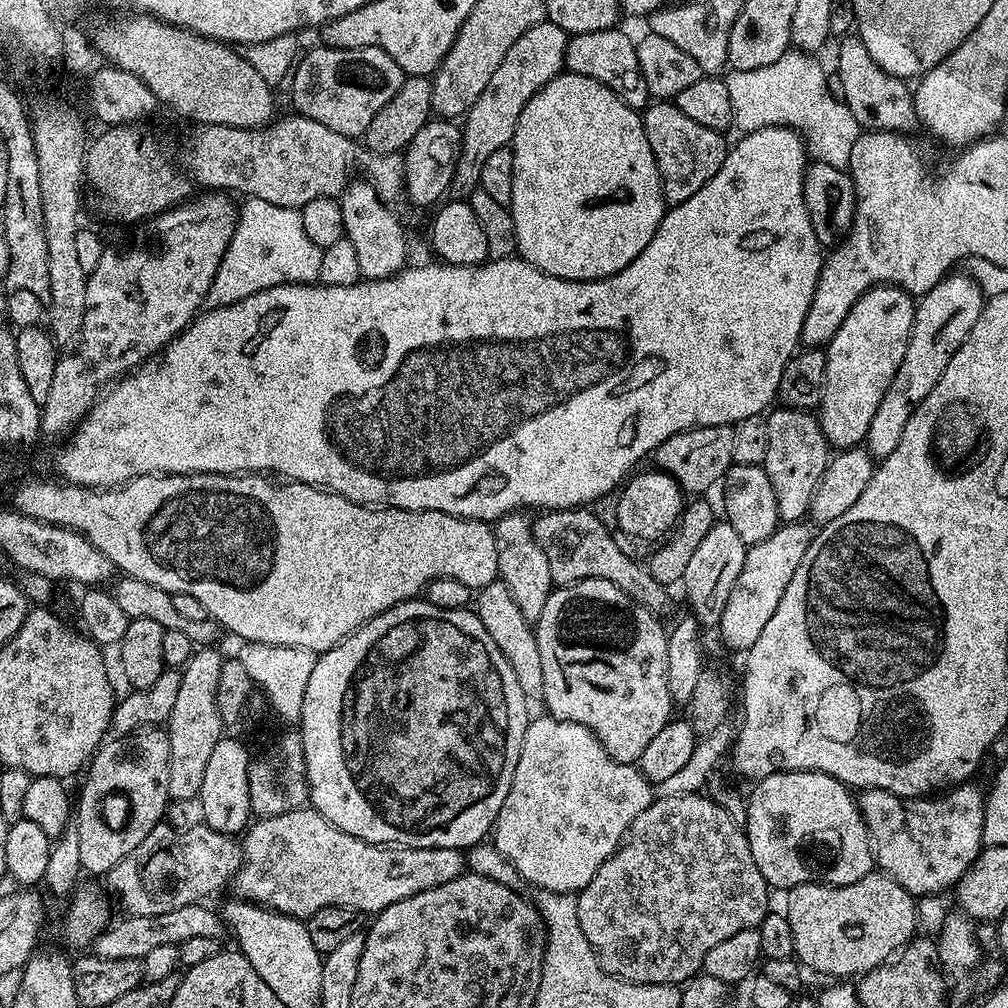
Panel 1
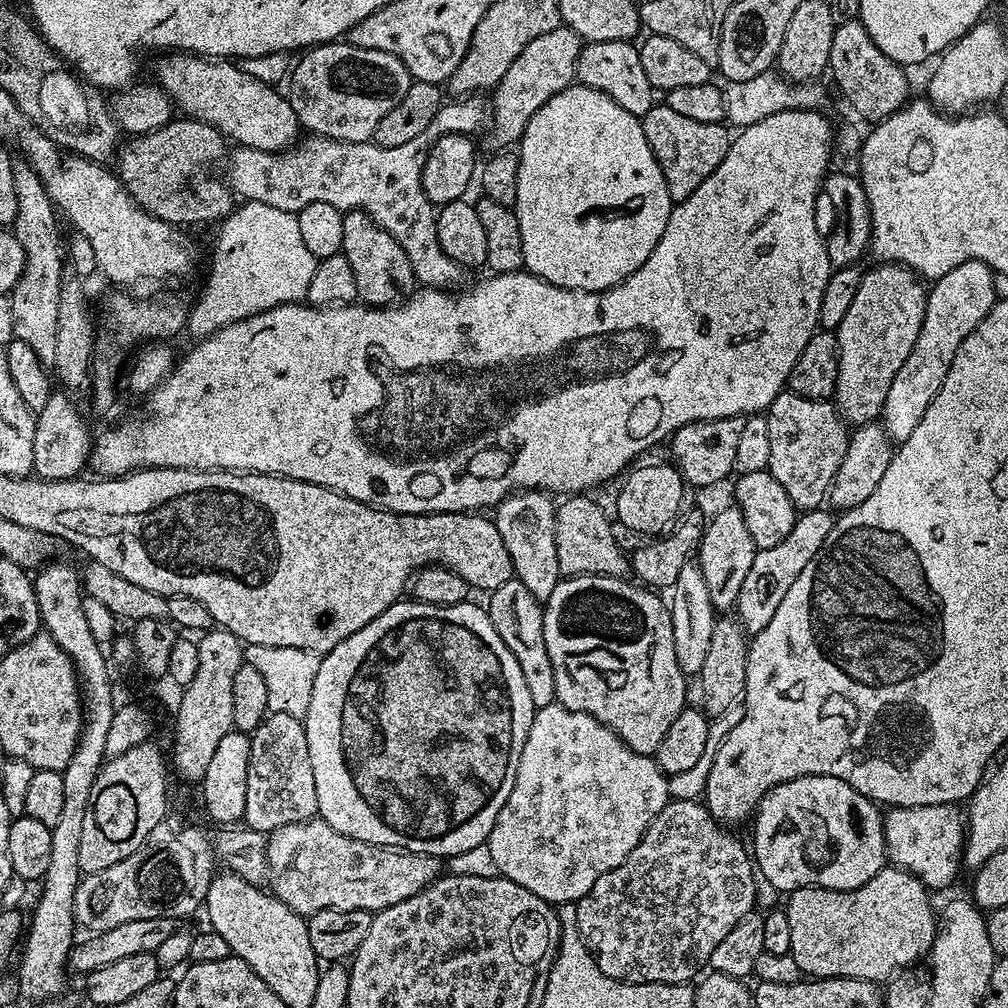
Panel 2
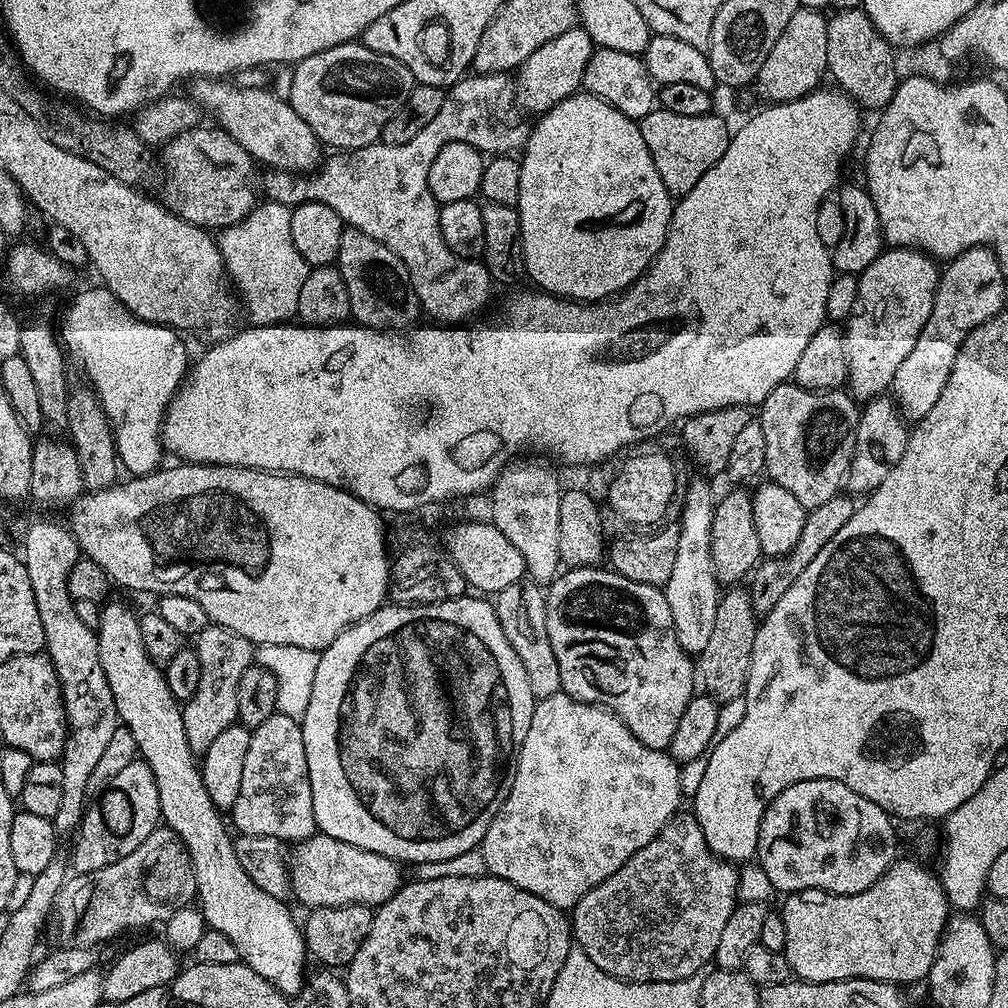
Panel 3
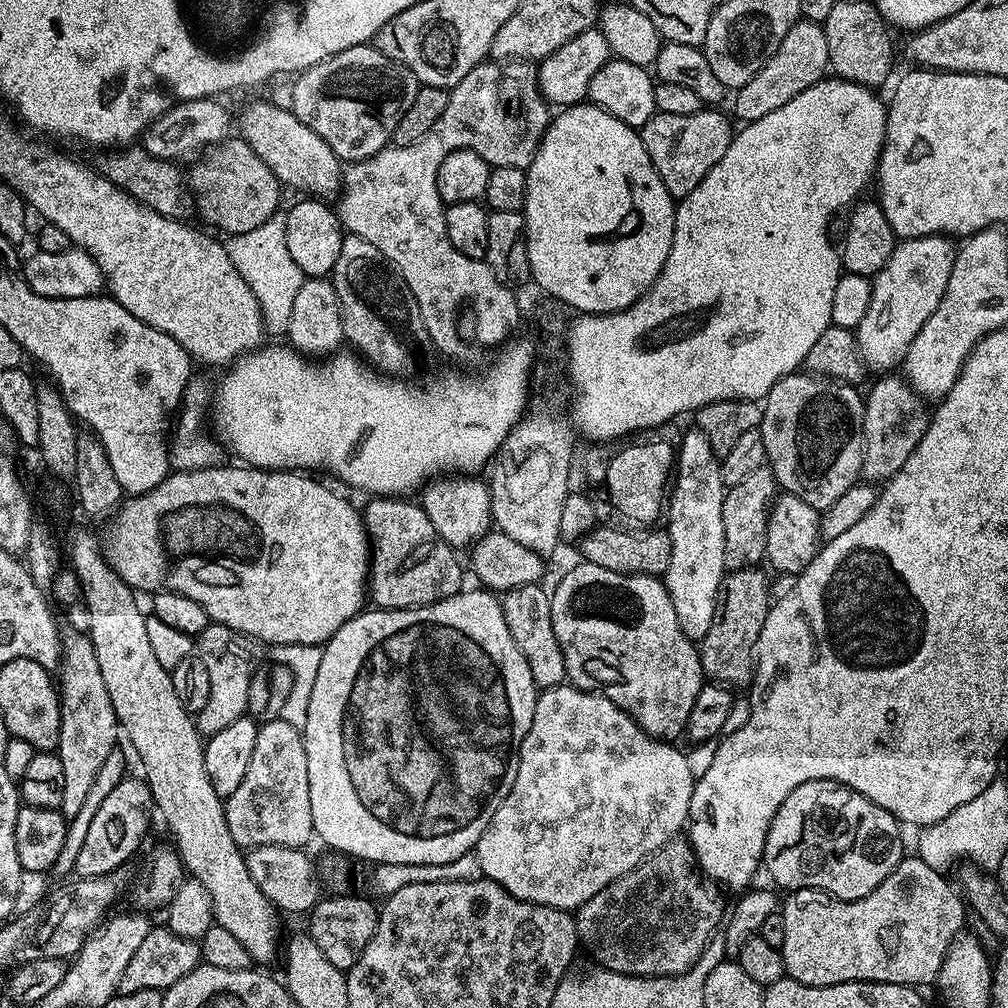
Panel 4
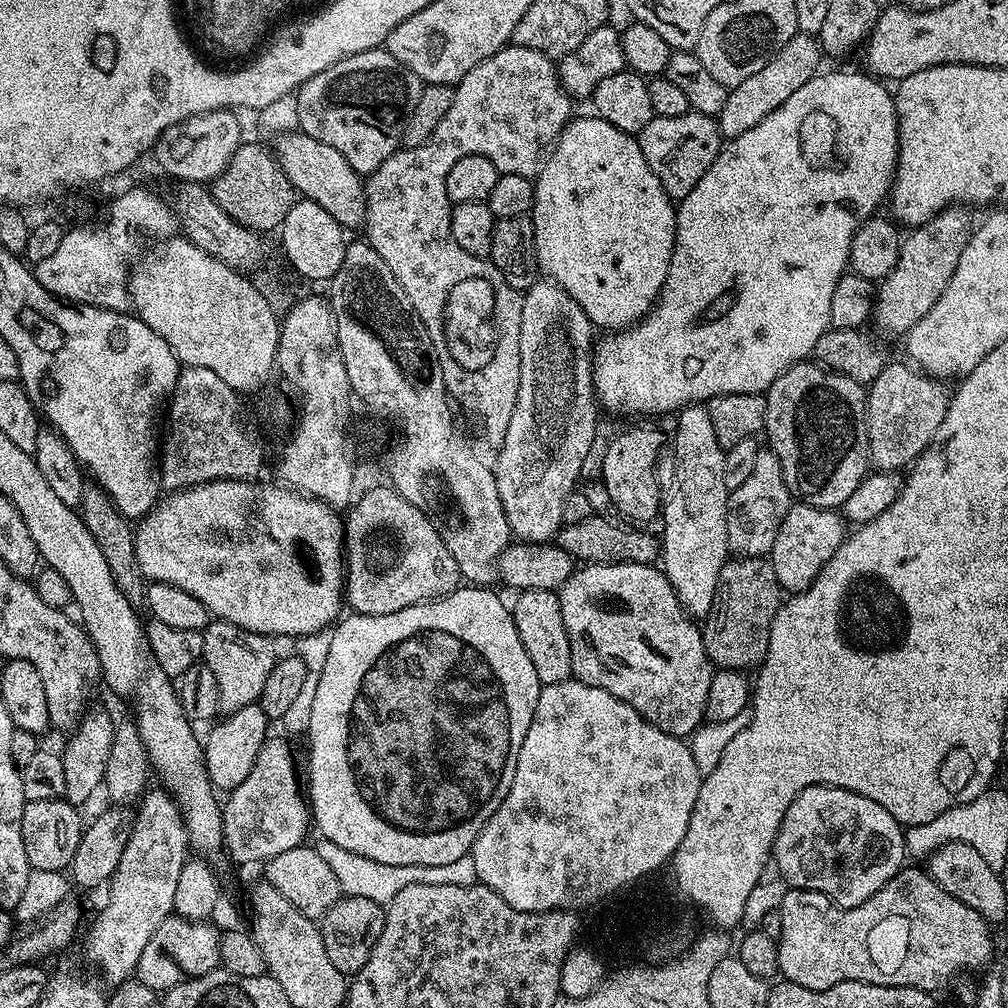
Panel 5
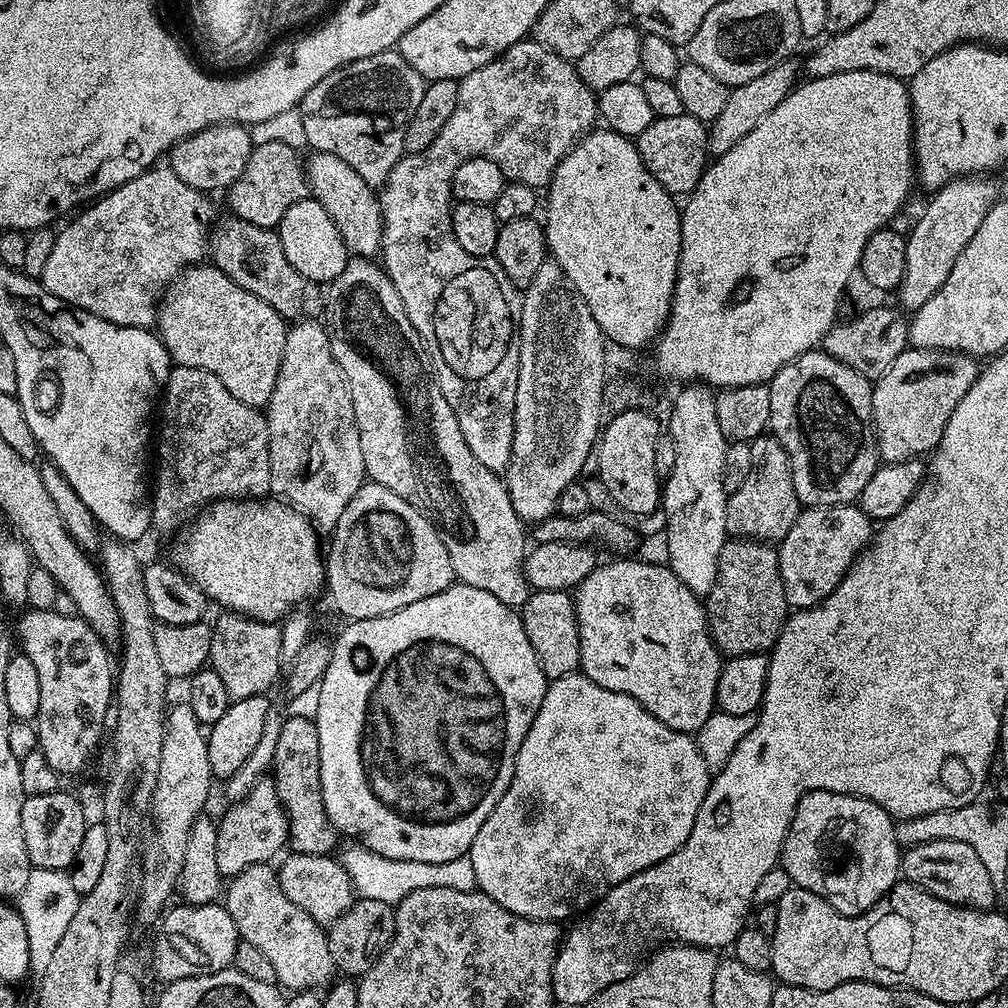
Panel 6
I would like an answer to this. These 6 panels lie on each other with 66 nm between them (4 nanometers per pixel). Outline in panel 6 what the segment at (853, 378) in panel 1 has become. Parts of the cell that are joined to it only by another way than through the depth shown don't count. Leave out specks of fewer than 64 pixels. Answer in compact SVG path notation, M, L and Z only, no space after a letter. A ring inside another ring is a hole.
M984 174L975 176L959 176L935 193L936 196L924 208L924 213L916 220L912 233L906 236L906 262L908 270L904 273L904 281L900 283L898 295L899 307L904 310L915 310L930 302L938 290L950 278L950 270L954 270L954 262L958 262L958 254L966 250L966 242L974 238L978 226L982 226L982 218L992 205L997 203L996 184Z

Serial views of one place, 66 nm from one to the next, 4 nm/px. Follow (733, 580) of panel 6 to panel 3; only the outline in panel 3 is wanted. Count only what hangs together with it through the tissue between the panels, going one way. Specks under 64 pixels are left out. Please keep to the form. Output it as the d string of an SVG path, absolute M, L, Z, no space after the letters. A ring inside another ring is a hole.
M744 586L729 587L718 602L718 614L714 614L714 627L706 642L706 650L698 654L698 680L707 695L720 702L743 697L750 678L750 658L757 627L758 613L752 605L749 589Z

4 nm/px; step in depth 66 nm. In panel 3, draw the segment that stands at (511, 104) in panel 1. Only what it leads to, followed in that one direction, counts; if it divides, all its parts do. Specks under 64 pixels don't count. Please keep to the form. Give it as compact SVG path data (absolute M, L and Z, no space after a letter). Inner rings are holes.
M579 26L566 30L566 34L558 34L558 38L550 38L550 42L538 46L538 50L534 50L534 54L530 54L530 58L526 58L526 62L515 73L515 103L528 112L543 114L558 106L558 102L581 91L586 62L590 62L593 51L590 34L586 34L586 30Z

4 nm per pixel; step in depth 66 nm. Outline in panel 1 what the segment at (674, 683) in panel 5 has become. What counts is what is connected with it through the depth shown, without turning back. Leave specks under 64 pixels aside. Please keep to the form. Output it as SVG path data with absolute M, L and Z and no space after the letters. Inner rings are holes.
M586 578L582 582L574 582L563 586L553 587L552 593L546 598L546 606L542 606L542 614L534 622L536 641L538 642L538 654L542 657L542 690L544 691L543 707L546 706L547 715L556 720L565 720L586 726L598 738L598 742L619 764L636 764L640 759L642 750L655 736L658 730L667 726L668 721L673 719L674 705L670 686L668 685L668 674L666 672L666 658L668 657L668 632L660 625L661 617L640 604L634 598L630 598L614 582L606 578Z

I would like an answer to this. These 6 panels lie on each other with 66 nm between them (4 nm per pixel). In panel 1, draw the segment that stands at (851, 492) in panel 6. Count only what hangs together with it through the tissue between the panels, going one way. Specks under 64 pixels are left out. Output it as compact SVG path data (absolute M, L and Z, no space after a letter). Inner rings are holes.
M776 406L767 413L766 419L770 443L762 466L770 478L770 486L774 486L781 521L795 524L809 515L814 490L830 459L830 445L822 434L819 419L811 411Z

